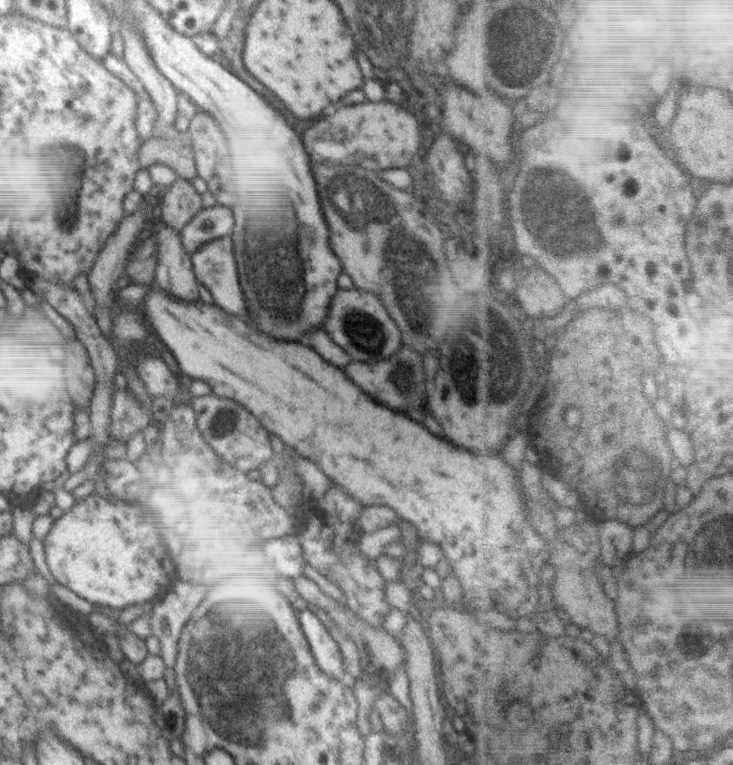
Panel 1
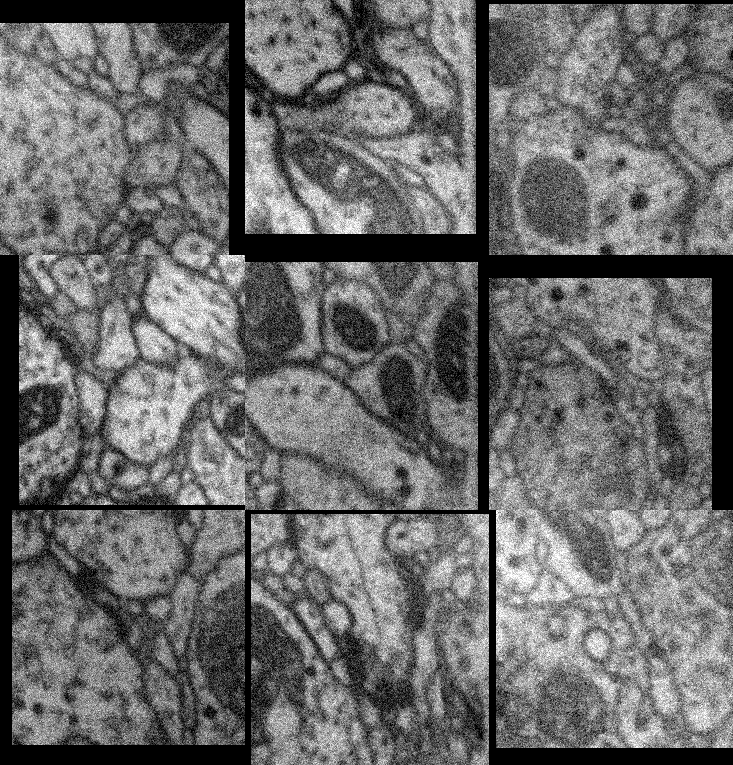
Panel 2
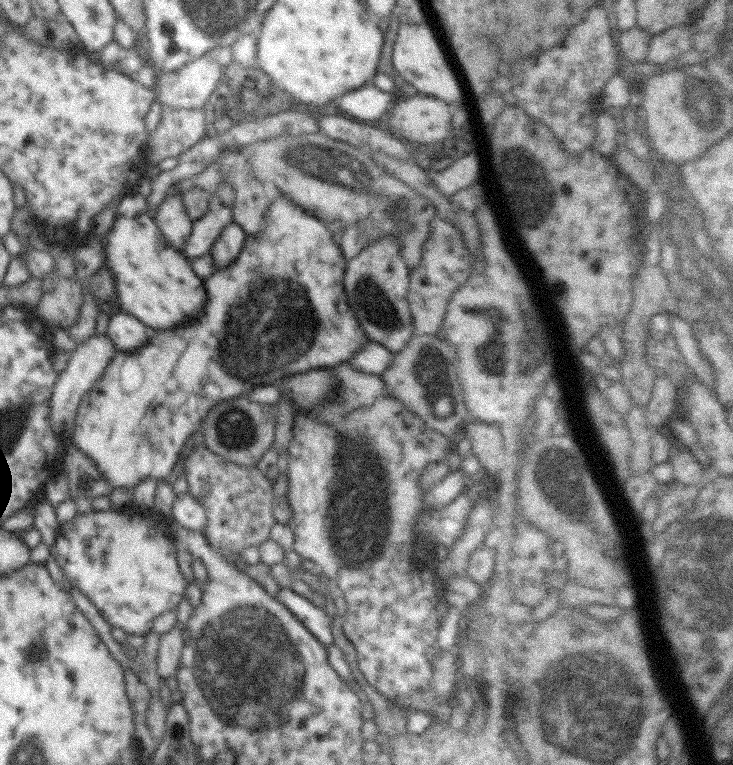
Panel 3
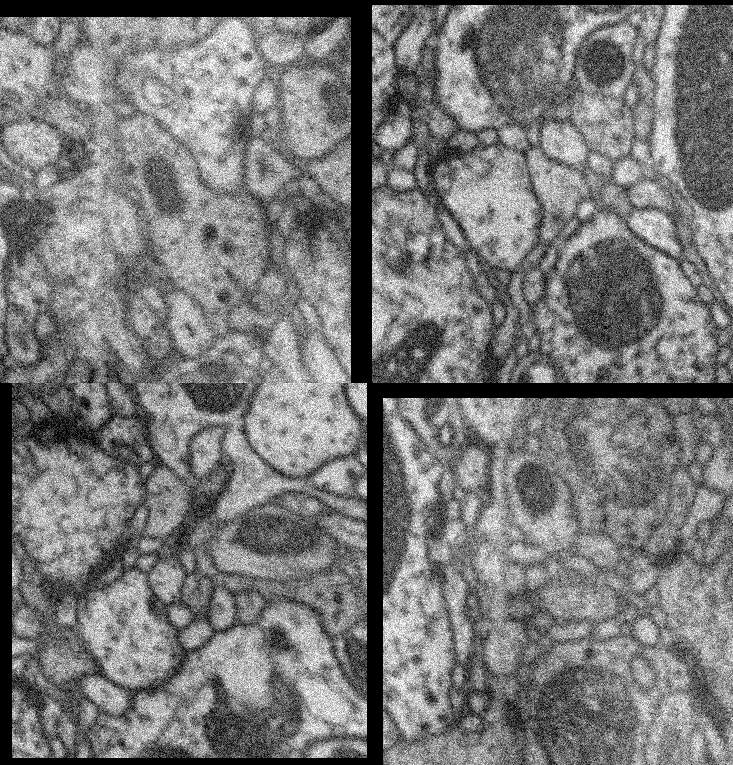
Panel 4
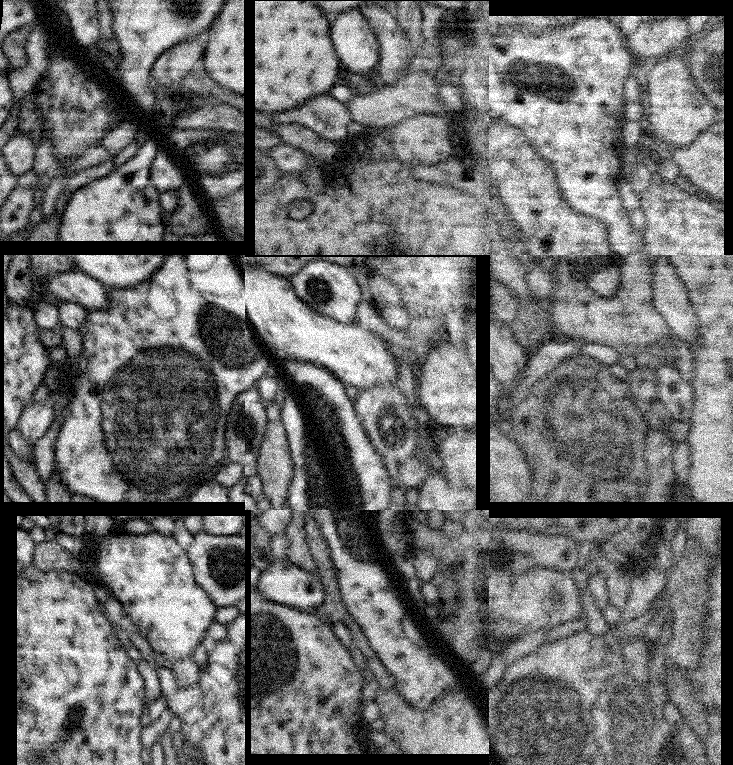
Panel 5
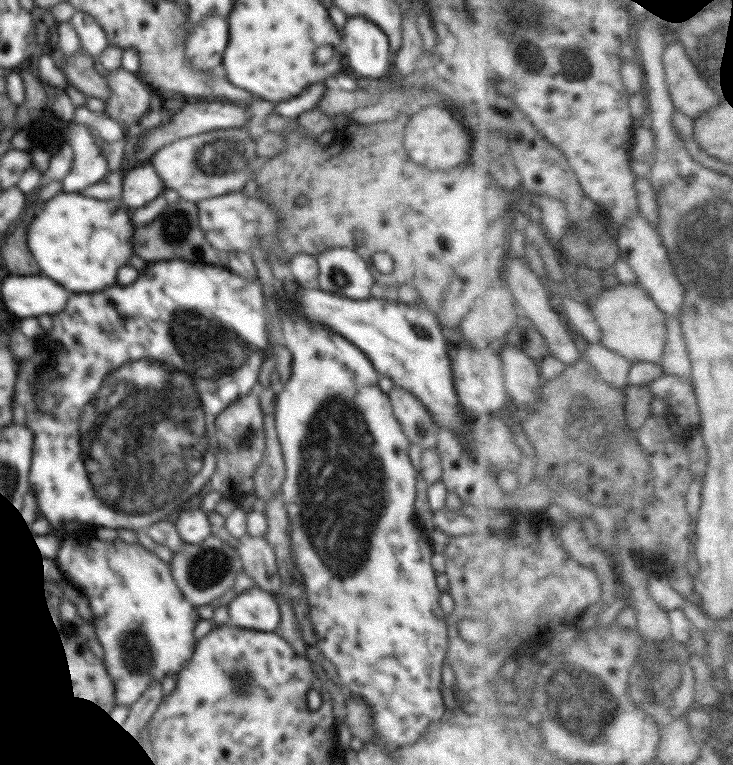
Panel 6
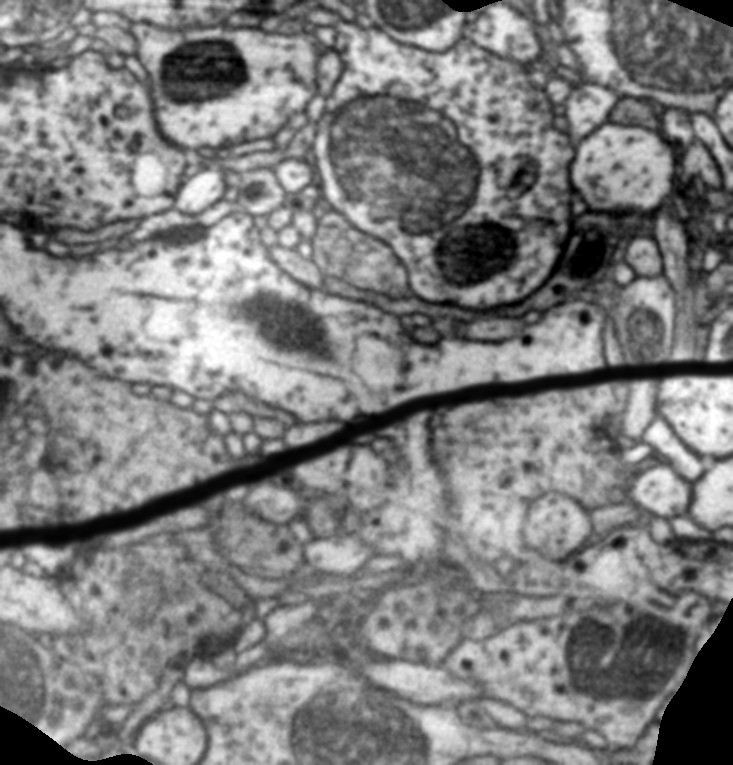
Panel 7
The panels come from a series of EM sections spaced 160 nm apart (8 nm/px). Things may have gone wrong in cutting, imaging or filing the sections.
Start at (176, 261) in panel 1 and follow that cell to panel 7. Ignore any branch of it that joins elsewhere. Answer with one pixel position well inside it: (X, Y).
(642, 257)

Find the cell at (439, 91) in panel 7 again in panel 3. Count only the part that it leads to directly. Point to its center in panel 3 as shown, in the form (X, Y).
(278, 311)

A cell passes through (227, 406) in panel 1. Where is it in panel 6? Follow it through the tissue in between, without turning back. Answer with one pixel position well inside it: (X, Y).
(240, 428)

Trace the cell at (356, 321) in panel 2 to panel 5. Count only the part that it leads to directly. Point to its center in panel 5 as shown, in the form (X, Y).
(329, 289)

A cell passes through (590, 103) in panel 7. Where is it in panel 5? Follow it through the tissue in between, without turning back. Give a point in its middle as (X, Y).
(76, 286)

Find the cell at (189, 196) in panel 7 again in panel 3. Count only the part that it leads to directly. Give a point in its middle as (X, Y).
(315, 619)

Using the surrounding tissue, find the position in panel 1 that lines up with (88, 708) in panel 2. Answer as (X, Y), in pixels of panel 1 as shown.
(76, 729)

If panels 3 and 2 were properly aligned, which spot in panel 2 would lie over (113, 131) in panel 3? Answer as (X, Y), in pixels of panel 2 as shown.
(90, 155)

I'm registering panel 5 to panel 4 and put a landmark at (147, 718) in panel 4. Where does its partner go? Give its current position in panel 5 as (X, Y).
(150, 327)

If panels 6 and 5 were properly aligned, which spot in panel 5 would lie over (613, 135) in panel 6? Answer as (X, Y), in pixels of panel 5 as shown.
(597, 154)

